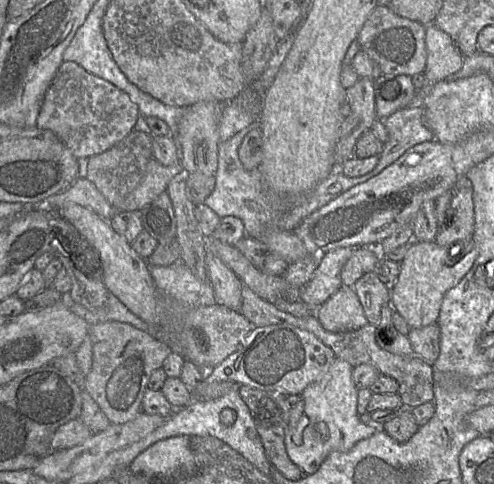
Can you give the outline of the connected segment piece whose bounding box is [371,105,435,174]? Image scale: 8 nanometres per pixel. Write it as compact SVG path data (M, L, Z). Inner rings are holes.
M422 105L406 107L382 119L388 132L388 139L371 173L378 170L379 174L410 148L435 139L433 132L424 123L423 112Z

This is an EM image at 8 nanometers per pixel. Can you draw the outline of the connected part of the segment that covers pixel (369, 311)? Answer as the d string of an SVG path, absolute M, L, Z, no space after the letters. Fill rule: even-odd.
M374 271L362 275L352 286L363 307L368 324L377 326L381 319L381 309L391 303L391 292Z

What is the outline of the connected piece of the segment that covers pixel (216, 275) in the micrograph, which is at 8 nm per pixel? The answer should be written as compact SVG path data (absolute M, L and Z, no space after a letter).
M208 251L205 262L216 304L240 312L242 307L242 287L244 285L242 281L228 265Z

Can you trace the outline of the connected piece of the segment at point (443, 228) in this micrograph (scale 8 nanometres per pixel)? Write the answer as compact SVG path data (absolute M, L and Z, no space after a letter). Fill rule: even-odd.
M460 178L454 186L434 200L437 221L435 242L451 246L472 237L475 227L473 189L471 181Z

